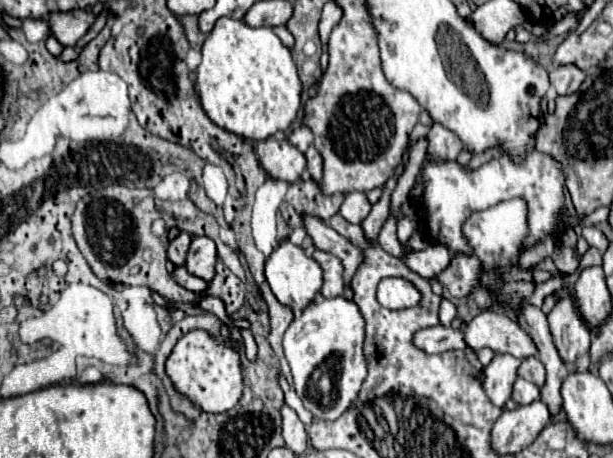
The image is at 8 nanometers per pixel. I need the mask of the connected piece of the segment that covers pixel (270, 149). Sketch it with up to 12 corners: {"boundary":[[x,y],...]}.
{"boundary":[[285,139],[257,141],[261,167],[273,179],[293,183],[305,155]]}

